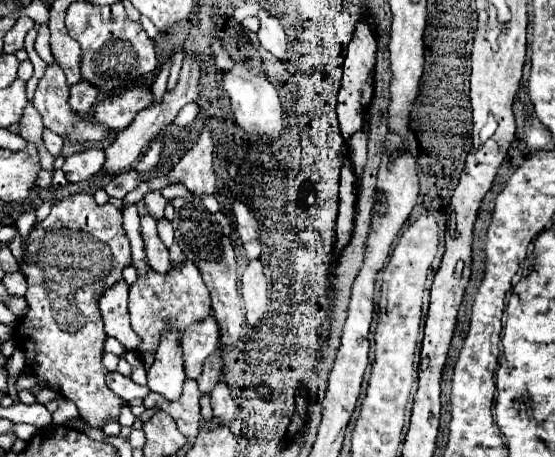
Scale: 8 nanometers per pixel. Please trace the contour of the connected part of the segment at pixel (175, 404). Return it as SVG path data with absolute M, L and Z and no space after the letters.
M187 379L185 385L183 385L183 393L177 401L169 401L169 399L163 399L155 393L149 393L145 399L143 399L143 405L147 409L153 409L159 405L161 411L169 413L177 427L181 429L181 433L185 433L185 437L189 439L195 439L197 433L199 433L199 419L201 419L201 413L199 413L199 389L197 389L197 383Z

